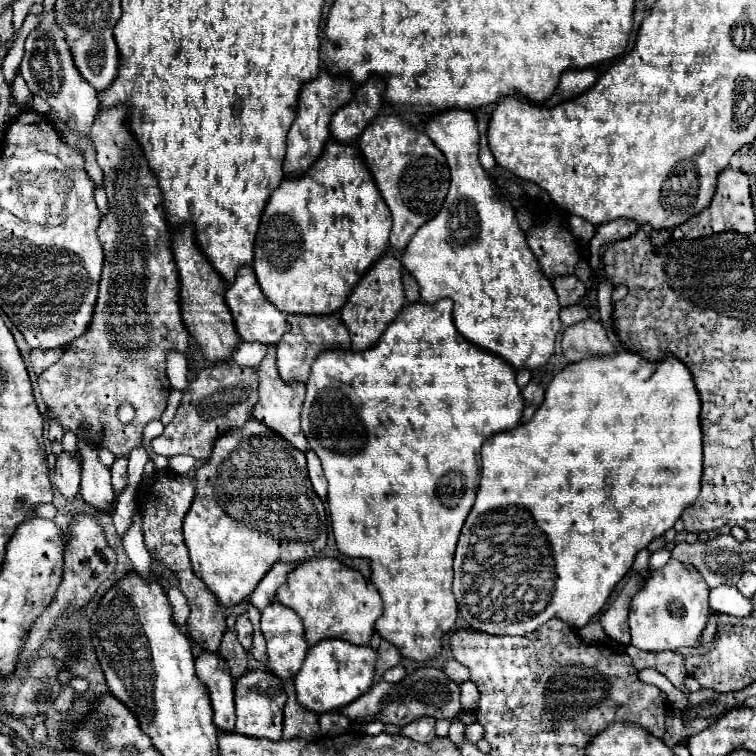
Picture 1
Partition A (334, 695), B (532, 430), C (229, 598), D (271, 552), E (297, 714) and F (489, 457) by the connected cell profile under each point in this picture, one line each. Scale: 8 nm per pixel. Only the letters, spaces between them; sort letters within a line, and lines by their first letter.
A
B F
C D
E

